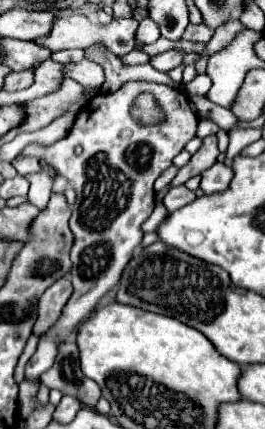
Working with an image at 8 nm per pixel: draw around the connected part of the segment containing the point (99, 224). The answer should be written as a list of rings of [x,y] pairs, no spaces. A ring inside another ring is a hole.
[[[126,82],[122,84],[116,92],[108,92],[108,94],[96,94],[94,98],[90,98],[82,110],[76,116],[76,122],[72,126],[72,130],[58,142],[54,142],[52,146],[40,146],[40,144],[28,144],[18,156],[32,156],[36,160],[44,160],[48,162],[50,168],[56,170],[58,176],[64,176],[72,188],[76,190],[76,206],[72,210],[70,216],[70,230],[74,234],[74,246],[72,246],[72,262],[74,268],[70,272],[70,280],[74,286],[74,292],[70,296],[70,300],[66,302],[60,320],[50,328],[50,332],[46,332],[40,338],[38,350],[34,352],[34,356],[28,360],[26,364],[26,380],[38,380],[42,372],[46,372],[56,358],[56,350],[58,350],[58,342],[66,340],[72,330],[84,322],[100,304],[100,298],[118,284],[122,270],[126,268],[132,250],[142,242],[142,232],[140,226],[142,222],[152,214],[154,210],[154,180],[168,168],[172,166],[172,158],[182,152],[182,148],[186,146],[188,140],[192,140],[196,136],[196,124],[198,124],[198,116],[192,112],[184,92],[180,92],[176,88],[158,84],[154,82]],[[140,92],[150,92],[154,94],[154,98],[158,100],[158,104],[162,106],[162,110],[166,112],[166,122],[156,124],[156,126],[146,126],[142,128],[142,124],[138,124],[132,116],[130,116],[130,108],[136,100],[136,94]],[[76,146],[82,146],[82,154],[74,154]]]

